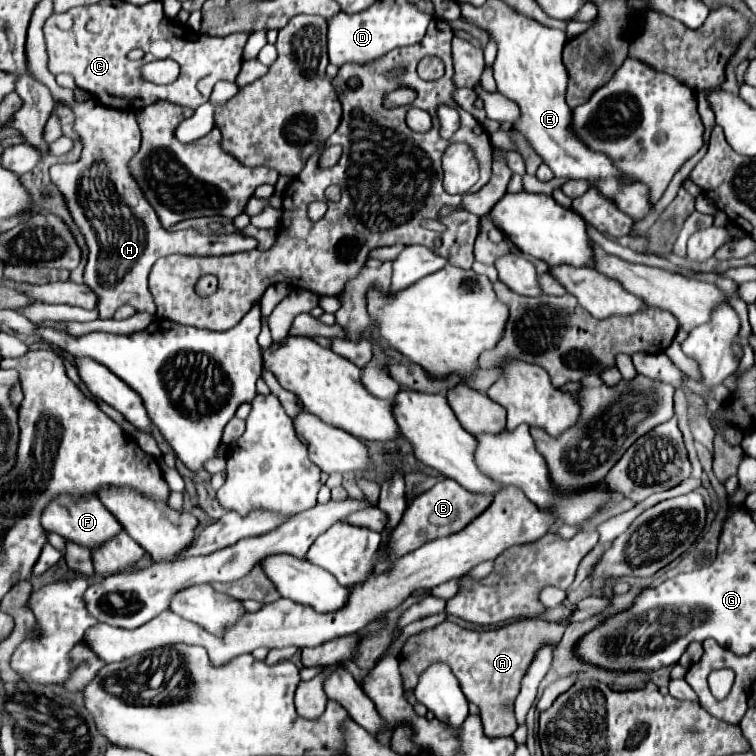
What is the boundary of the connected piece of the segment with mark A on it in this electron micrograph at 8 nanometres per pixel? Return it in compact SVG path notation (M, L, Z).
M522 618L486 632L466 630L458 624L442 622L434 628L410 636L404 642L400 650L402 686L408 692L414 690L414 686L418 684L418 676L422 674L422 670L426 670L426 666L434 662L446 662L448 666L452 666L468 702L478 704L484 722L484 734L510 736L518 726L514 718L514 698L518 696L520 680L534 660L538 646L546 642L558 642L564 634L564 628L566 624L530 618Z

